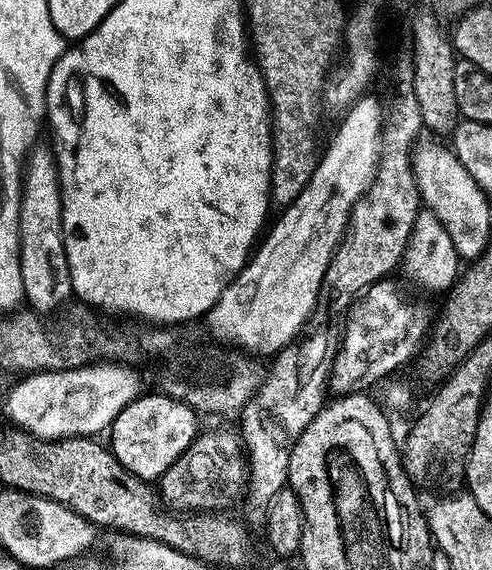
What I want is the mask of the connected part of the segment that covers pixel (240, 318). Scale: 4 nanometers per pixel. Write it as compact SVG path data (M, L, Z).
M372 92L367 93L353 104L343 113L343 120L339 124L326 152L319 157L319 160L315 163L313 172L310 175L309 182L306 184L301 194L294 199L293 203L287 205L281 212L283 212L280 218L269 227L269 230L265 233L263 240L259 243L259 246L253 251L250 259L247 261L245 267L231 280L228 287L221 292L220 298L209 308L204 316L204 322L206 322L209 330L212 332L213 339L225 344L235 344L250 352L257 352L256 350L266 349L268 355L275 355L280 349L285 348L287 345L293 343L299 334L303 331L302 326L311 319L317 309L319 288L322 285L324 274L327 272L328 262L331 261L331 256L338 248L339 242L342 240L342 236L346 231L346 227L350 221L351 210L354 209L355 202L370 188L372 182L375 180L375 174L378 172L378 164L381 160L382 153L382 130L384 127L384 112L382 116L382 104L378 97L374 96Z

